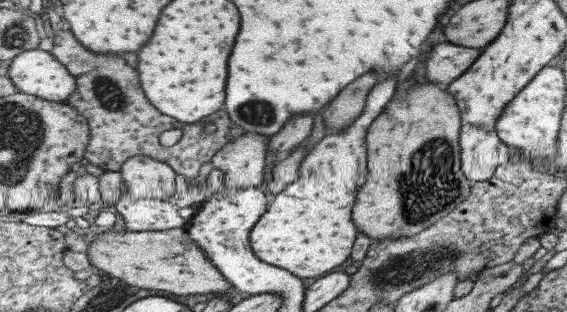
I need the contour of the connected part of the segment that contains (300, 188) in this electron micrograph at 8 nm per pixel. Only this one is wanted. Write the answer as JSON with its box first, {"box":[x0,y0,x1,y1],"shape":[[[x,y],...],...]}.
{"box":[252,78,397,279],"shape":[[[397,78],[377,84],[357,124],[326,134],[307,154],[301,166],[301,178],[273,200],[269,214],[261,218],[252,232],[253,251],[257,250],[255,255],[260,260],[303,279],[329,275],[351,256],[360,232],[351,214],[357,194],[367,182],[369,126],[393,100],[395,86]]]}

